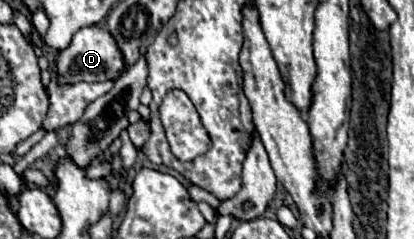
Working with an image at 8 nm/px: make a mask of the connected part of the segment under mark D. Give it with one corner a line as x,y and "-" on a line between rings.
89,26
81,28
73,40
71,46
57,56
57,74
59,80
65,84
75,84
75,82
107,82
107,80
117,80
125,72
127,64
125,58
109,34
109,30
101,26

